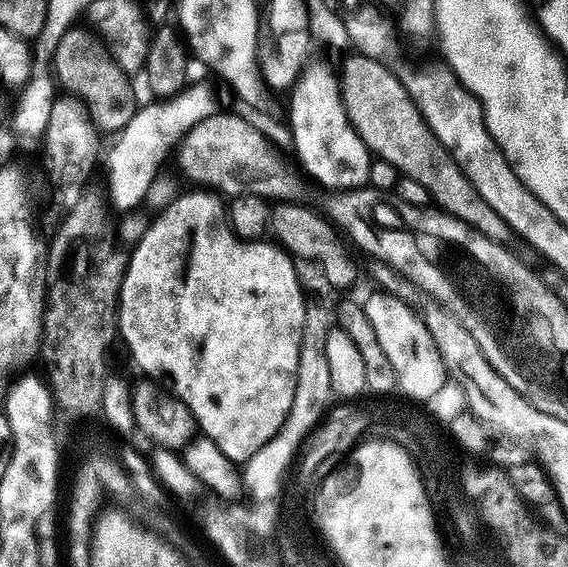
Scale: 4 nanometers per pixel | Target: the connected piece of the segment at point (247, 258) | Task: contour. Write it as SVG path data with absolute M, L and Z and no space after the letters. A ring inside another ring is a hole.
M208 189L192 190L196 191L185 190L178 194L168 207L161 210L156 215L157 219L145 229L144 236L137 241L136 248L131 248L128 268L124 271L124 280L120 286L118 335L121 340L124 338L125 345L132 350L133 361L152 378L149 380L159 381L177 399L182 400L186 409L190 409L203 438L214 441L214 445L222 449L227 459L240 465L279 434L280 427L283 426L292 408L296 392L298 353L304 328L303 292L296 280L296 264L293 256L272 241L240 239L233 233L232 225L228 221L225 200Z

